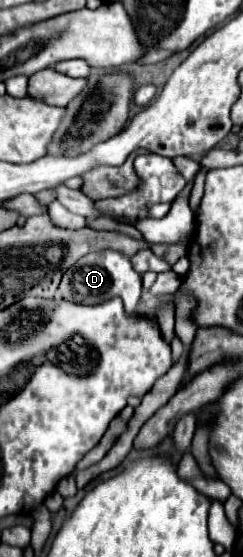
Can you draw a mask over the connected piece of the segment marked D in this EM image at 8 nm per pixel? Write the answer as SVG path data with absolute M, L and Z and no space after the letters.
M111 249L87 253L81 257L71 269L65 271L61 285L59 285L61 297L75 301L75 303L85 303L85 305L97 305L103 303L111 297L121 297L125 303L125 311L133 313L135 305L141 295L141 273L133 269L133 263L127 255Z

